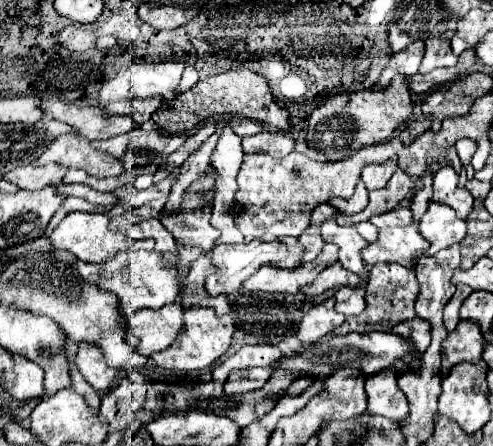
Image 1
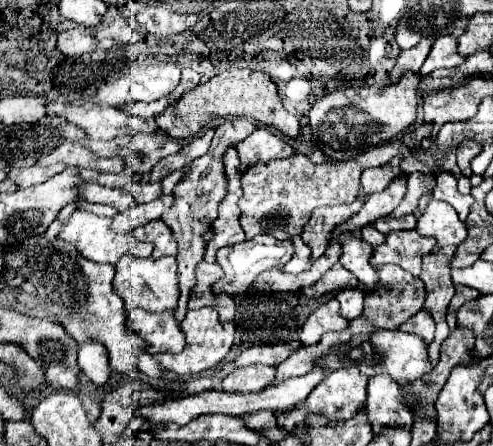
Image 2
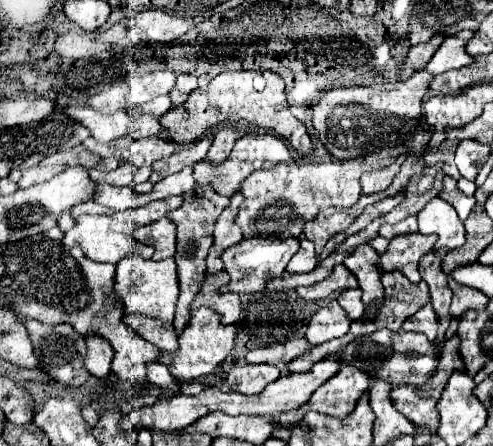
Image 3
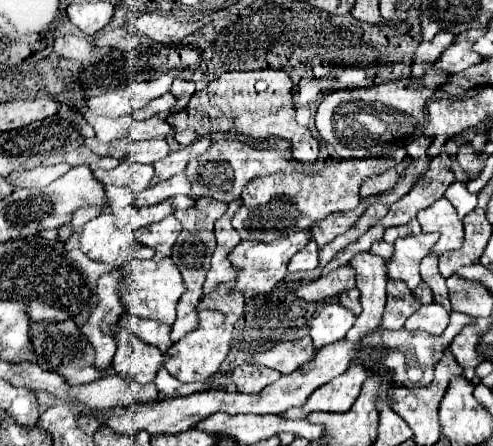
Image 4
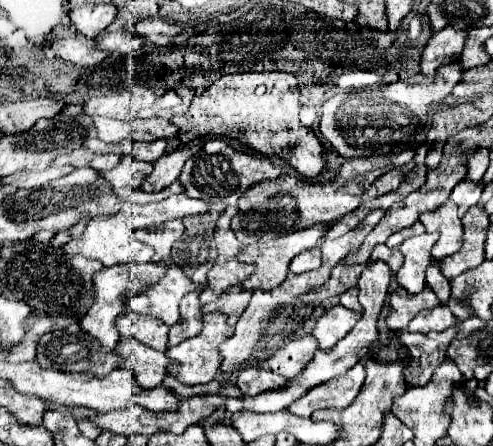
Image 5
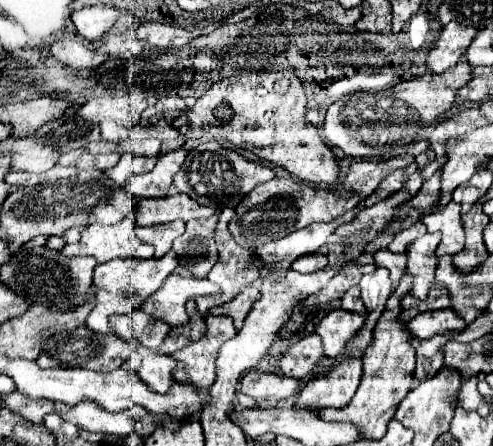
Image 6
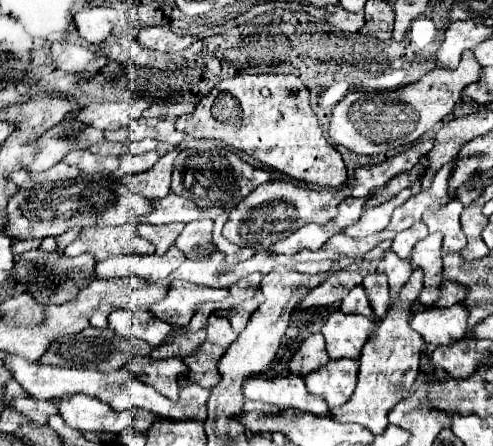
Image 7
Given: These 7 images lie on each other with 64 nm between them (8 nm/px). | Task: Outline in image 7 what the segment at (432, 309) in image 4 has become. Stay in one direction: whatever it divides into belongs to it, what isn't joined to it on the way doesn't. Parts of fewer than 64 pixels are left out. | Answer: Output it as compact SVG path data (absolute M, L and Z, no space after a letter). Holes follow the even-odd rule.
M454 304L450 308L430 308L414 314L410 324L428 344L440 346L462 340L468 332L466 320L468 310L462 304Z

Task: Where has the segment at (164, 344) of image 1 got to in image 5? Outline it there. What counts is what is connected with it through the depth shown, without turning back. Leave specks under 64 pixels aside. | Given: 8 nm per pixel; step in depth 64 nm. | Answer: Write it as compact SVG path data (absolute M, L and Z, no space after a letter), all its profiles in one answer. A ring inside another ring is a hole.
M128 312L116 318L116 328L120 336L134 338L154 350L166 352L168 348L168 326L154 316L142 316L136 312Z

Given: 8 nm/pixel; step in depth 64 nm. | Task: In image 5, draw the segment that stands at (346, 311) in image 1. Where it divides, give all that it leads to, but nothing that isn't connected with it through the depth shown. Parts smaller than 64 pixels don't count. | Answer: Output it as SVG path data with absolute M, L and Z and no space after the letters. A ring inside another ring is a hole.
M350 288L348 292L344 292L344 294L340 296L340 304L342 304L344 308L354 310L354 312L362 312L362 306L360 306L360 302L358 302L358 292L356 292L356 288Z

